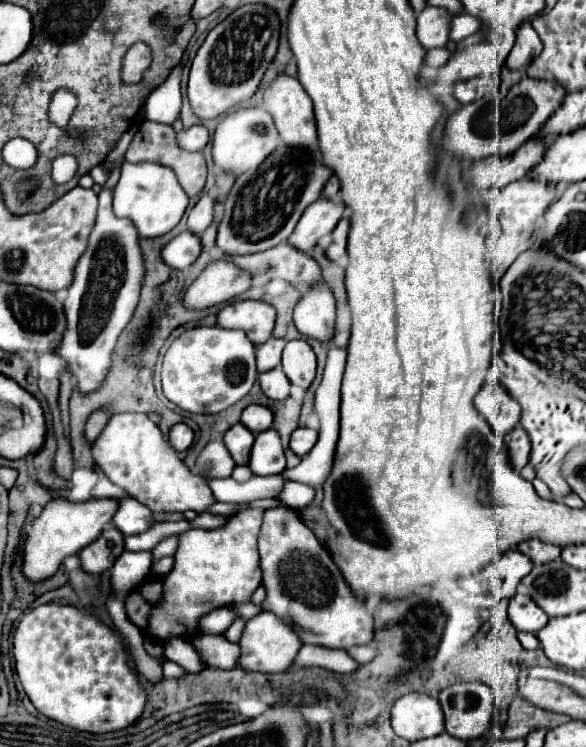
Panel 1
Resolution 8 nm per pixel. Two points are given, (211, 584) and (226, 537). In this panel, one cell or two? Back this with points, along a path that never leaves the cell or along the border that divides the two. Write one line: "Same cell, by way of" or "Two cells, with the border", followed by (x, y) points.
Same cell, by way of (214, 584)

